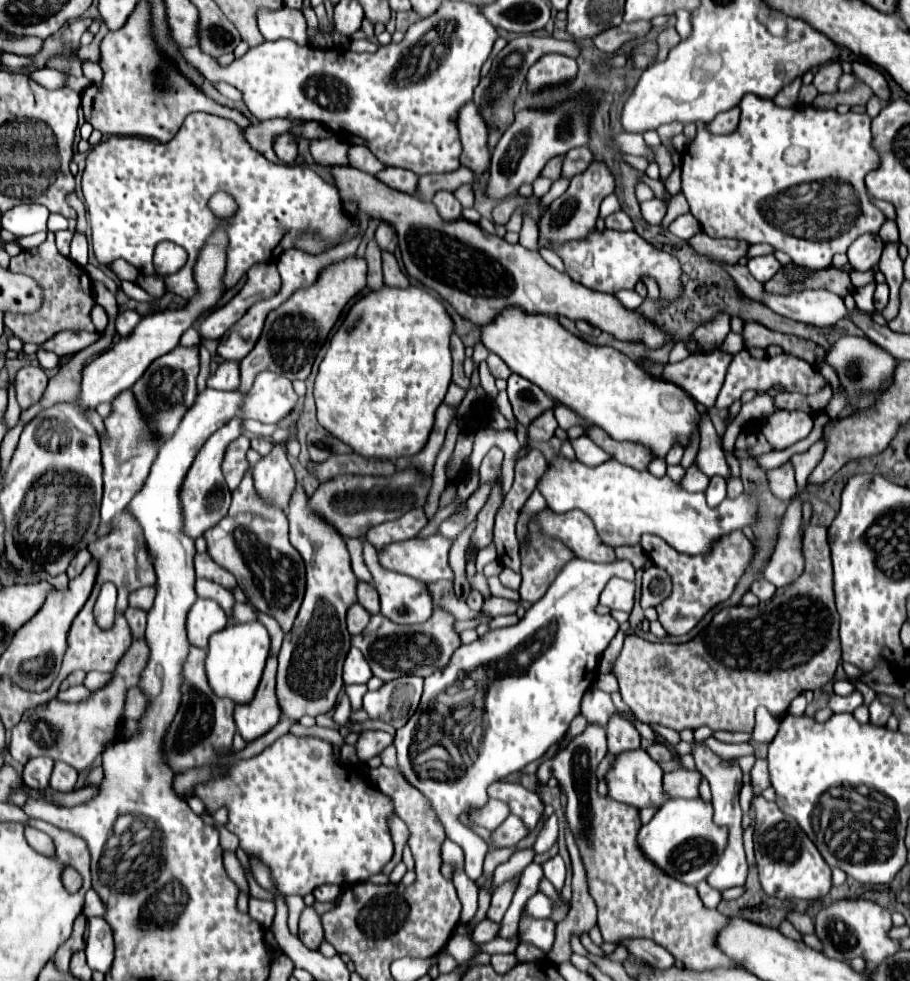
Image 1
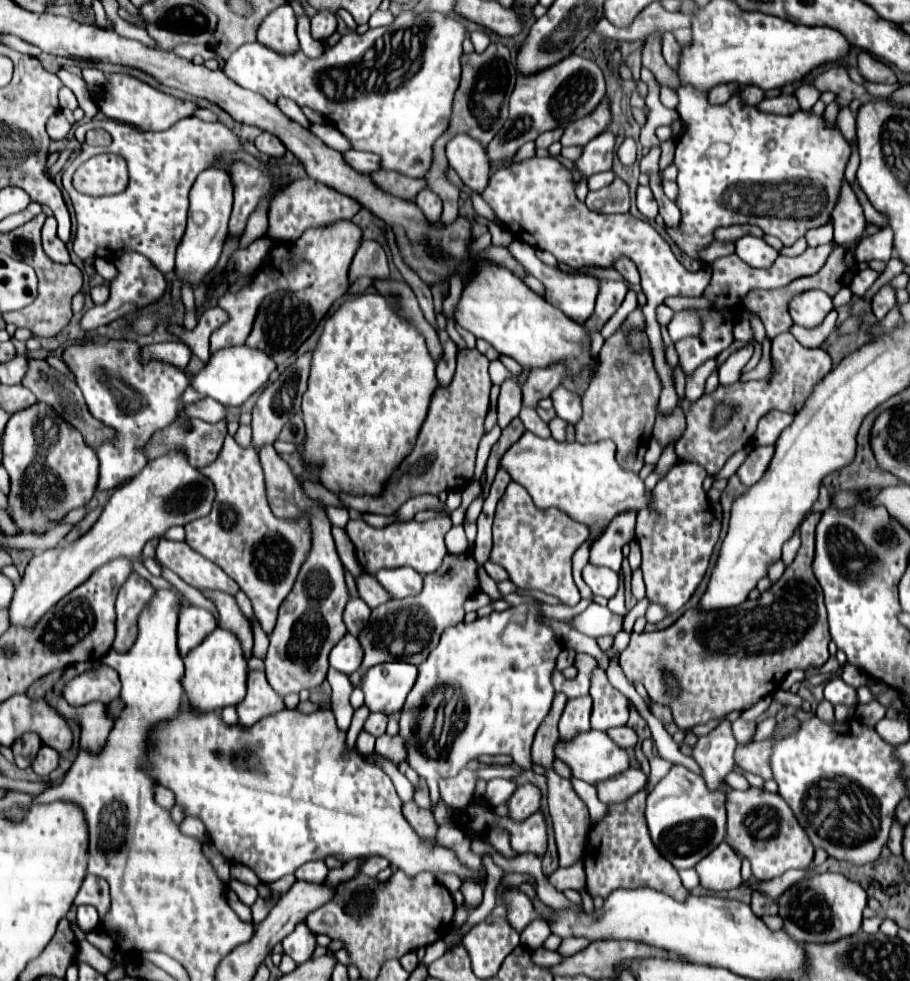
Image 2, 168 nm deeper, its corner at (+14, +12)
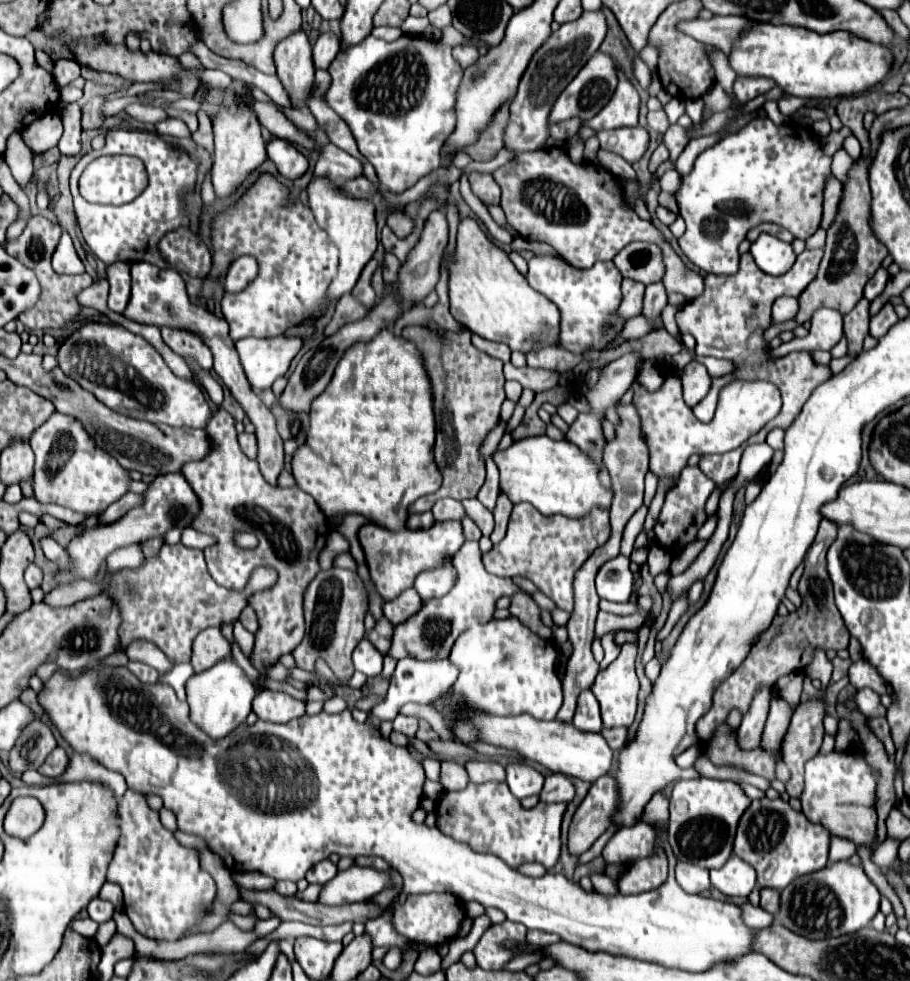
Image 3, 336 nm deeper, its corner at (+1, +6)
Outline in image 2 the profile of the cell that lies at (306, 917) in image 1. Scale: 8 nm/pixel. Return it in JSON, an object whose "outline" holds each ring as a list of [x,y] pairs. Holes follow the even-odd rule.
{"outline":[[[301,922],[297,928],[283,940],[283,950],[289,954],[297,964],[303,964],[311,958],[315,950],[315,934]]]}

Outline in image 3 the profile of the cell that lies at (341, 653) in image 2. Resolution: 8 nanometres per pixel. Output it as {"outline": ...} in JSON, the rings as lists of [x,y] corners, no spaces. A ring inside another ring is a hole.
{"outline":[[[366,638],[356,646],[352,654],[352,662],[354,662],[354,668],[366,674],[368,678],[378,676],[382,672],[382,654]]]}

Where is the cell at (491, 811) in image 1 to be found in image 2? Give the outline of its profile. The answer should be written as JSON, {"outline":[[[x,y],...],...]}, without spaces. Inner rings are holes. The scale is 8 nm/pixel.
{"outline":[[[495,778],[495,780],[489,780],[487,784],[487,794],[485,794],[485,800],[491,804],[491,806],[499,806],[499,804],[505,804],[511,794],[515,792],[517,784],[515,780],[503,780],[503,778]]]}

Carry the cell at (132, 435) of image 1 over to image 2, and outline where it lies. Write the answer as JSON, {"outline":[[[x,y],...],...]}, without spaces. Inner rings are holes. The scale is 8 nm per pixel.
{"outline":[[[135,340],[75,342],[65,348],[63,362],[75,376],[89,412],[103,424],[117,430],[117,438],[113,442],[105,442],[101,444],[101,448],[97,448],[97,456],[101,462],[97,490],[117,488],[137,476],[147,464],[147,458],[141,452],[145,440],[149,440],[149,436],[157,430],[173,424],[181,410],[185,410],[189,418],[199,418],[203,422],[219,422],[227,416],[225,406],[215,402],[213,398],[201,398],[195,404],[181,408],[183,392],[191,386],[185,372],[159,360],[143,362],[141,346]]]}

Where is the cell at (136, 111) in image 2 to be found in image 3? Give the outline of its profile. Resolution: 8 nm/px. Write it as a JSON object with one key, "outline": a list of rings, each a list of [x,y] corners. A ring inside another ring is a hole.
{"outline":[[[166,118],[166,120],[160,120],[156,122],[156,130],[158,134],[162,136],[176,136],[176,138],[188,138],[190,136],[190,130],[186,126],[186,122],[182,122],[180,118]]]}

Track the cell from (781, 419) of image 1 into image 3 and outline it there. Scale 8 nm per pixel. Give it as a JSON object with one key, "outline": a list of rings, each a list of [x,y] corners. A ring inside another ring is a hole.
{"outline":[[[774,428],[774,430],[768,434],[766,442],[768,442],[770,448],[782,450],[782,448],[784,448],[784,430],[782,430],[782,428]]]}

